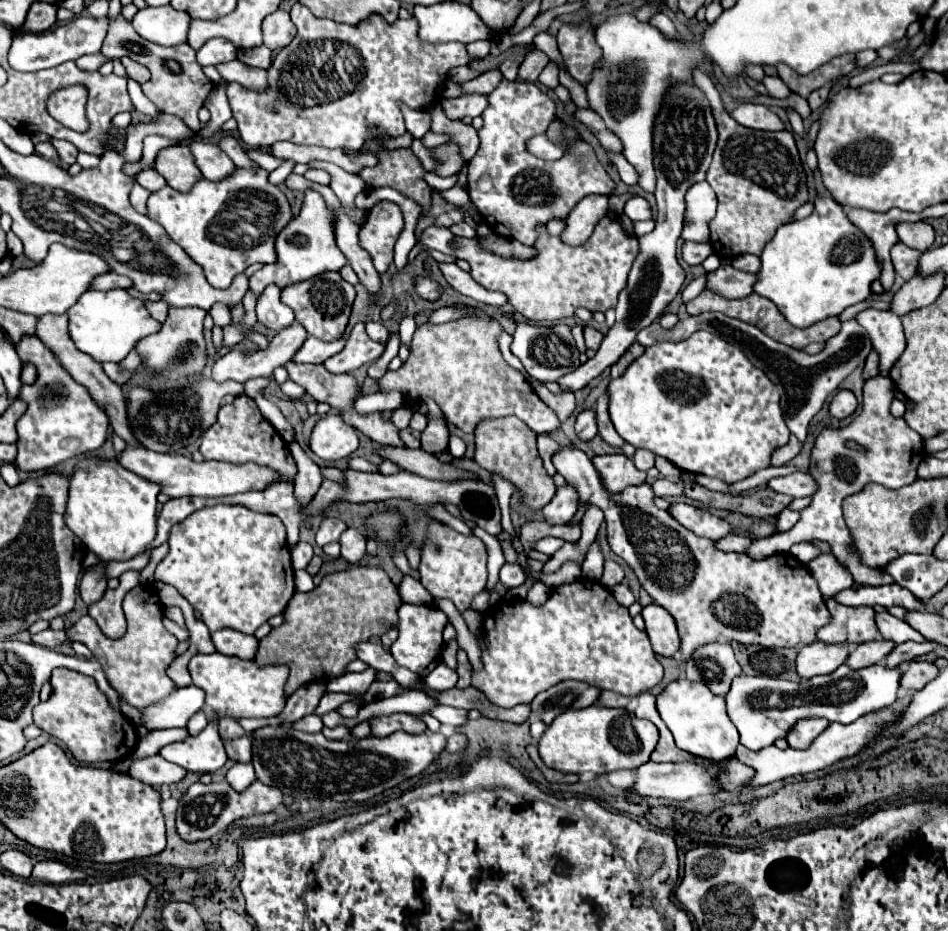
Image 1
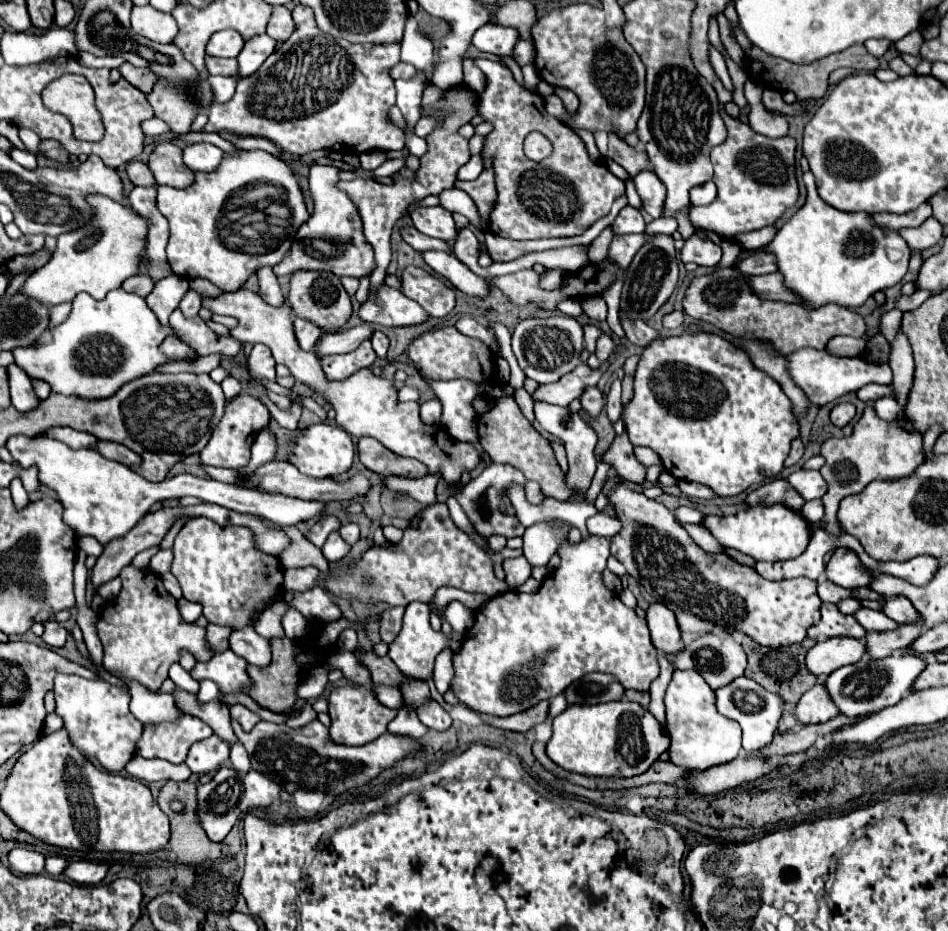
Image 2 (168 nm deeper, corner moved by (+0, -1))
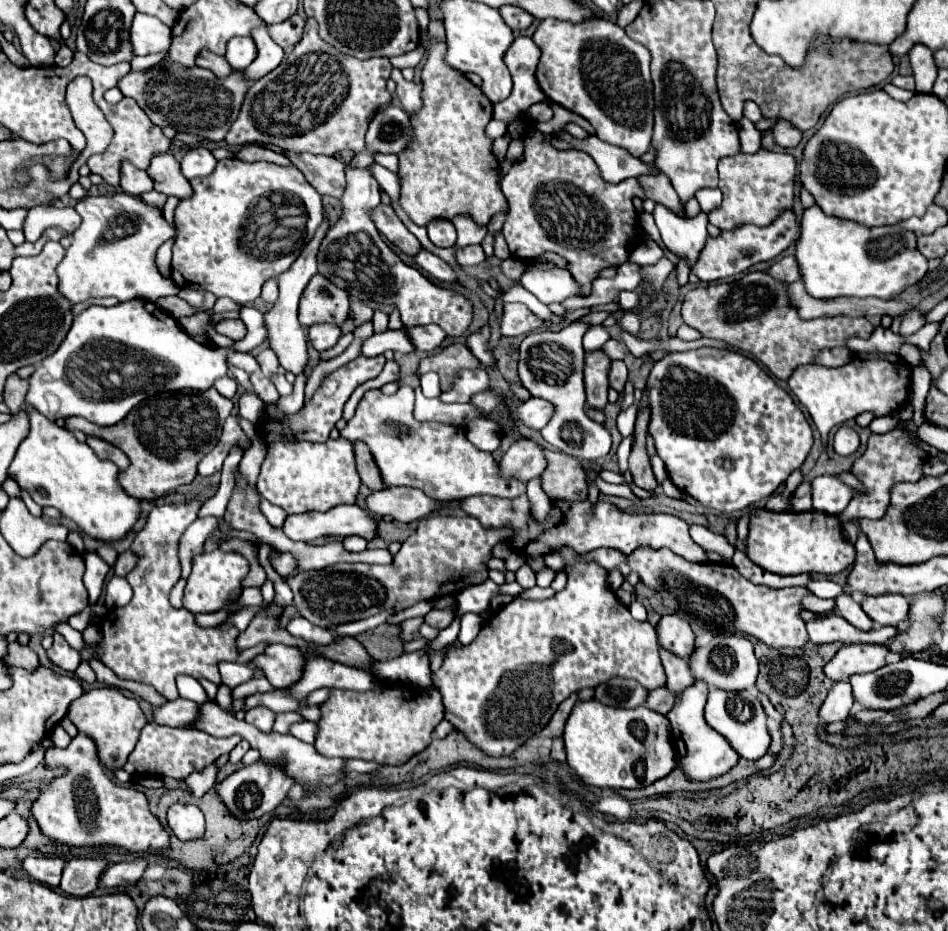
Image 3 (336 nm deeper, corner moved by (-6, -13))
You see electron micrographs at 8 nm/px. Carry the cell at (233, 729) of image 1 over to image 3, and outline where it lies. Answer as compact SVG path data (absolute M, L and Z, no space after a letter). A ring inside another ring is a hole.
M256 706L256 708L248 710L248 712L246 712L246 716L244 716L244 720L246 720L246 722L254 724L254 726L256 726L258 730L262 730L262 732L272 732L274 718L276 718L276 714L274 714L272 710L264 708L264 706Z

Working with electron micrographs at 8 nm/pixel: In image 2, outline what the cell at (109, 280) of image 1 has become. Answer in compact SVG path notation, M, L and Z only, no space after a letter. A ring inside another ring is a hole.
M138 274L138 276L128 278L128 280L122 284L122 288L128 290L128 292L138 294L138 296L142 296L142 298L146 298L146 296L152 292L152 288L154 288L154 280L152 280L148 274Z

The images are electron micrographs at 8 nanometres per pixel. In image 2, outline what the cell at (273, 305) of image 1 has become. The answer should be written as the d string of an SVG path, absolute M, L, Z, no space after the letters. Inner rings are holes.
M260 268L258 270L258 282L260 282L260 296L272 304L272 306L280 306L284 302L284 294L282 288L278 284L276 274L272 272L272 268Z

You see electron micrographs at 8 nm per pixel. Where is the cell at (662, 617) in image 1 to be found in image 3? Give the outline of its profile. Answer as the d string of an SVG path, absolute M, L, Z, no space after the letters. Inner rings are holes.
M678 614L662 616L656 626L656 634L660 648L672 652L678 658L688 658L694 652L694 632L690 624Z

